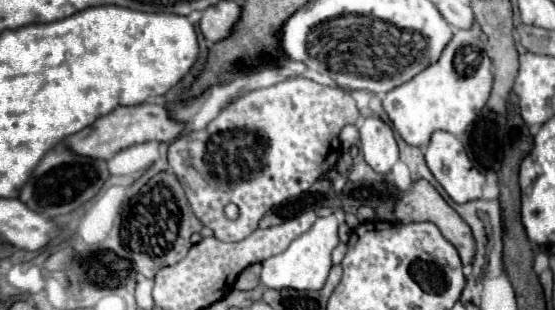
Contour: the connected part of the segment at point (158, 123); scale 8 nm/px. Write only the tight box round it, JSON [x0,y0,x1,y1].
[63,104,183,160]

